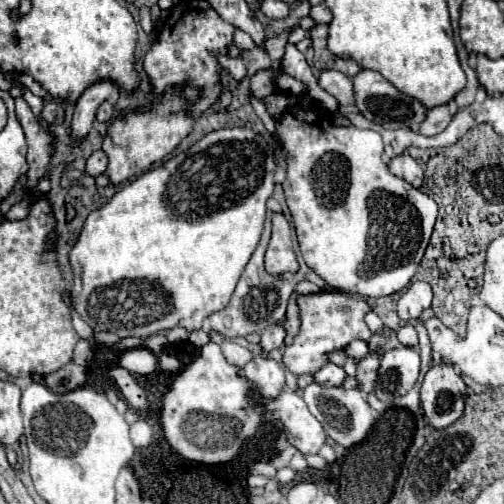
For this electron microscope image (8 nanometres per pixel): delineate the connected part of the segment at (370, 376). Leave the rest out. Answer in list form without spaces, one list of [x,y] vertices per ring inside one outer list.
[[[371,351],[367,353],[367,357],[363,357],[357,365],[357,381],[363,393],[373,391],[375,381],[377,381],[377,369],[381,363],[381,353],[379,351]]]

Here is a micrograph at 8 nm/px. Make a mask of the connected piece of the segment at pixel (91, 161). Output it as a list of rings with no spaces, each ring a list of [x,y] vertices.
[[[95,151],[95,153],[87,159],[87,171],[89,171],[89,175],[97,177],[97,175],[105,173],[105,169],[107,169],[107,155],[105,155],[103,151]]]

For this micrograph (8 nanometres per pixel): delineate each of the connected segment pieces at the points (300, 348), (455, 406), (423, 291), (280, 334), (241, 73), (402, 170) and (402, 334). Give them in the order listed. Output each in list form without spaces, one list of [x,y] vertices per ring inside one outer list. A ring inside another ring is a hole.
[[[321,291],[315,295],[297,295],[301,309],[301,331],[295,341],[285,347],[283,363],[293,375],[315,373],[327,363],[327,355],[337,349],[345,349],[353,339],[371,339],[371,331],[365,325],[365,313],[371,309],[365,299],[339,291]]]
[[[433,365],[421,385],[421,405],[435,429],[445,429],[463,415],[467,385],[453,365]]]
[[[415,281],[403,291],[401,299],[397,301],[397,313],[403,321],[419,319],[421,311],[431,305],[431,299],[433,299],[431,285],[425,281]]]
[[[271,325],[271,327],[267,327],[261,333],[261,347],[263,347],[263,351],[271,351],[271,349],[281,347],[285,335],[287,333],[285,333],[285,327],[283,325]]]
[[[225,55],[225,57],[219,57],[219,61],[221,61],[221,65],[229,71],[229,75],[231,75],[235,81],[243,81],[243,79],[245,79],[247,69],[245,69],[245,65],[243,65],[241,59],[233,59],[233,57]]]
[[[401,153],[401,155],[393,157],[391,163],[389,163],[389,169],[391,169],[393,175],[405,179],[413,187],[421,187],[421,183],[423,183],[423,169],[421,169],[421,165],[407,153]]]
[[[411,323],[403,325],[399,331],[397,331],[397,339],[403,343],[403,345],[409,345],[409,347],[417,347],[419,339],[417,339],[417,331]]]

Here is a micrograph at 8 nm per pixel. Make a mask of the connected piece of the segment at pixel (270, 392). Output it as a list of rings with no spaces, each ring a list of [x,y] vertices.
[[[261,353],[255,355],[245,367],[245,377],[253,379],[253,383],[257,383],[261,387],[261,393],[265,397],[273,397],[277,395],[277,391],[281,391],[285,387],[285,367],[281,361],[275,361],[273,357]]]

